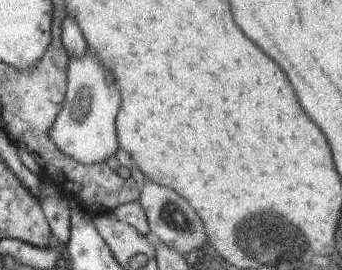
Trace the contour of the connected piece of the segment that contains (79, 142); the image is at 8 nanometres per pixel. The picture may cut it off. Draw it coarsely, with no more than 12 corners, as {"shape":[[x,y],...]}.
{"shape":[[86,50],[69,59],[48,137],[82,165],[120,149],[120,92]]}

